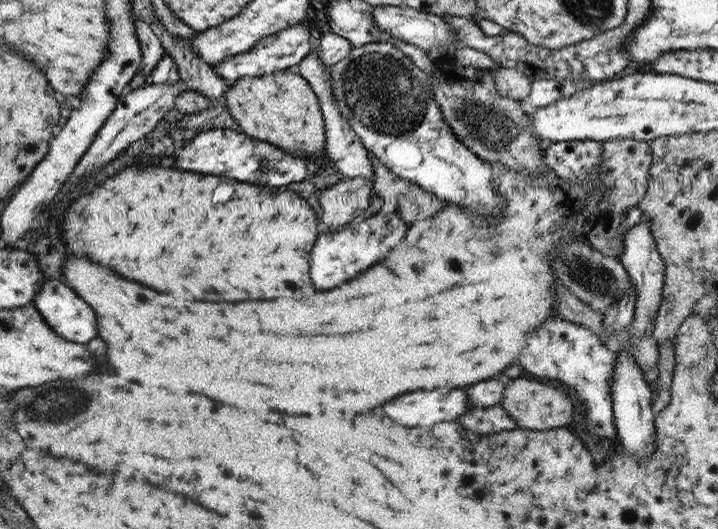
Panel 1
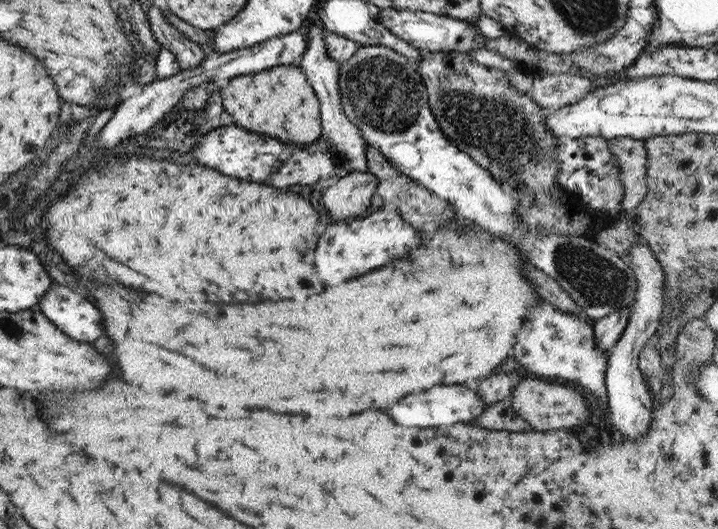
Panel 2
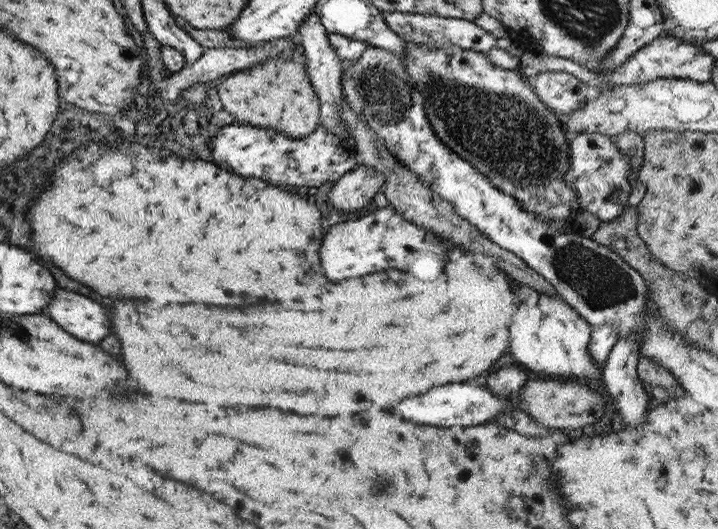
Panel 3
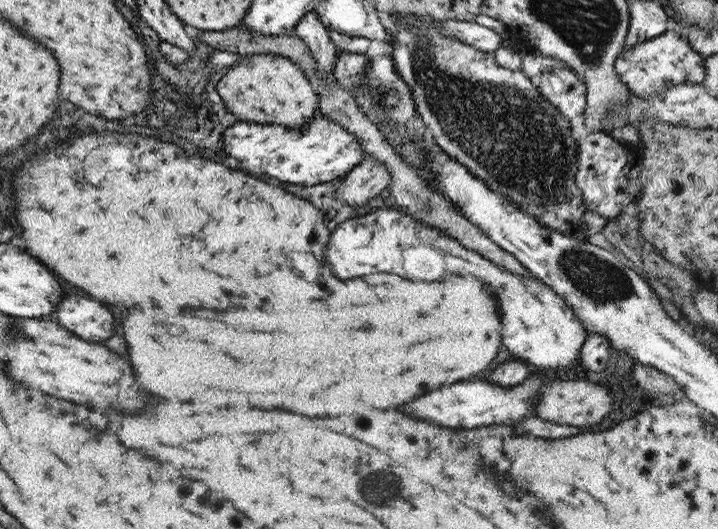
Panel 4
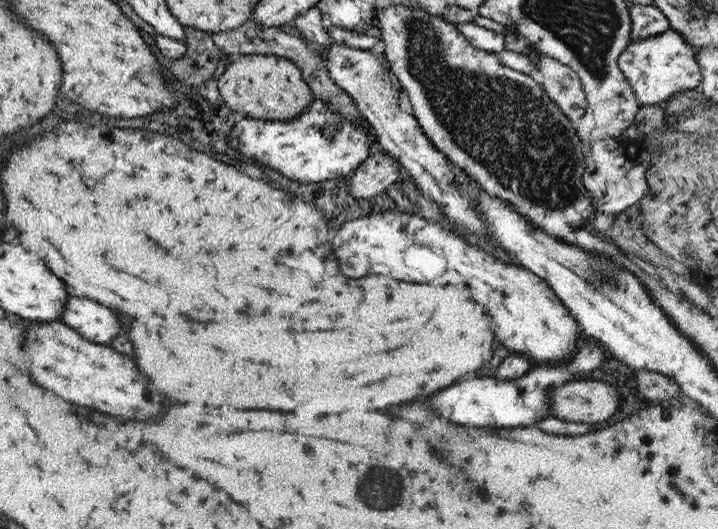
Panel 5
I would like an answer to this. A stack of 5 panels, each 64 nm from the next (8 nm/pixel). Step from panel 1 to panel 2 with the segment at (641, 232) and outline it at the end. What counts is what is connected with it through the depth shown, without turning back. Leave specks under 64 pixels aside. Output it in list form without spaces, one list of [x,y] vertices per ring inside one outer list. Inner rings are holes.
[[[641,236],[623,258],[631,274],[637,280],[637,293],[634,294],[629,318],[621,336],[607,351],[607,368],[605,368],[605,391],[607,396],[610,423],[623,438],[635,442],[650,430],[651,416],[655,405],[652,404],[650,389],[638,369],[638,354],[643,345],[652,342],[659,326],[658,318],[662,314],[662,293],[664,272],[659,261],[652,255],[651,247]]]

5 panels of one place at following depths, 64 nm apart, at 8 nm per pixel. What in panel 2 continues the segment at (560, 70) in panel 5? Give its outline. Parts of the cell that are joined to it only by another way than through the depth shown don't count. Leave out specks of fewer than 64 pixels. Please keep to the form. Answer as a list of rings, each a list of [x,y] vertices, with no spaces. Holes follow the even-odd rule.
[[[543,74],[532,79],[531,100],[541,109],[554,109],[579,101],[591,90],[587,77]]]

